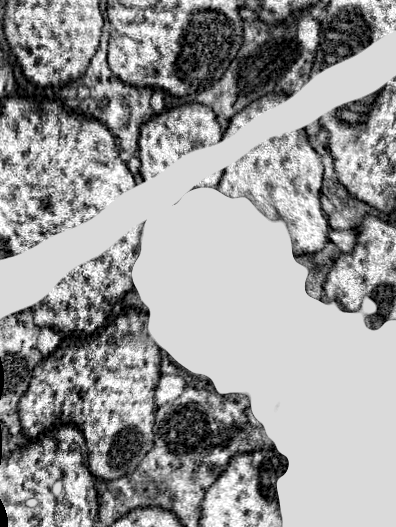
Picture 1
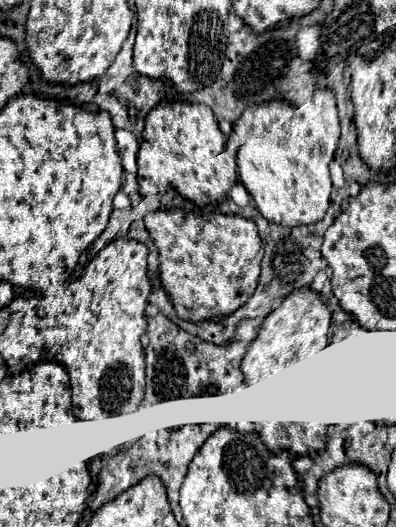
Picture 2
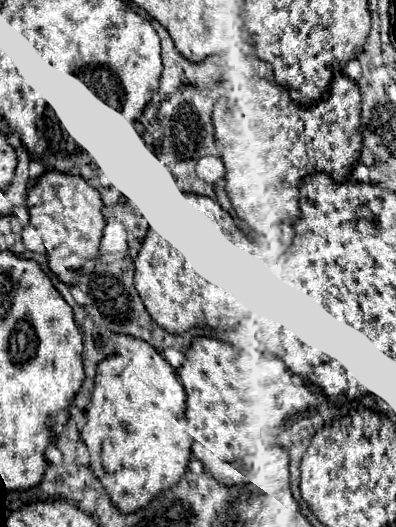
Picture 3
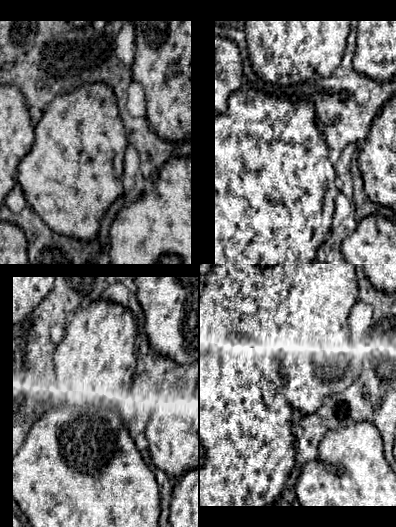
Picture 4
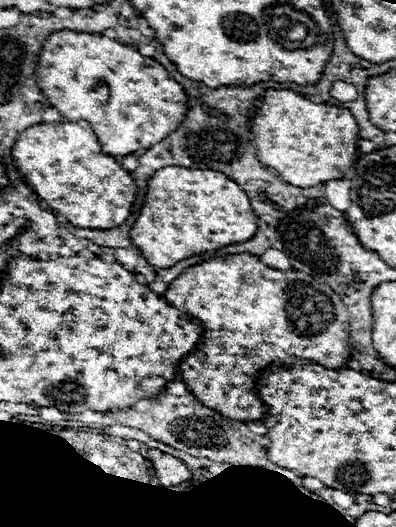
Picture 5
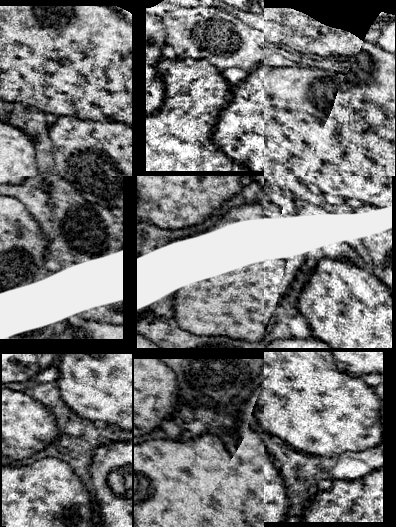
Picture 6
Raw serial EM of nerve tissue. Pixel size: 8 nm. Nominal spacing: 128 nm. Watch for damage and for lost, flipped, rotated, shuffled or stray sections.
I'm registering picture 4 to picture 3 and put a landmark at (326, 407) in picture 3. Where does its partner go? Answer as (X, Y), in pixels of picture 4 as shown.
(304, 99)

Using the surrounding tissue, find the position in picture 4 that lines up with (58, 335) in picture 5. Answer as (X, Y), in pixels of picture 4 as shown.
(252, 163)

